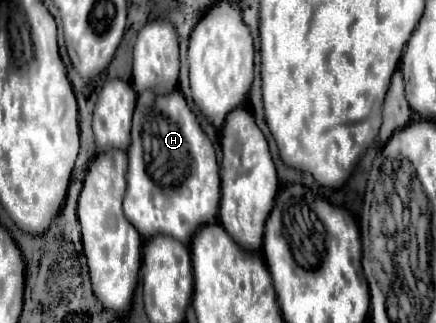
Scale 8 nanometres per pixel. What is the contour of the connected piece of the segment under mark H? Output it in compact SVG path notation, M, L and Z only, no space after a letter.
M145 90L145 94L137 96L137 110L133 114L133 130L127 158L127 194L123 200L123 212L143 238L165 234L183 244L189 244L199 226L217 220L221 180L215 148L203 132L181 90L171 90L169 94L153 94L153 90Z

